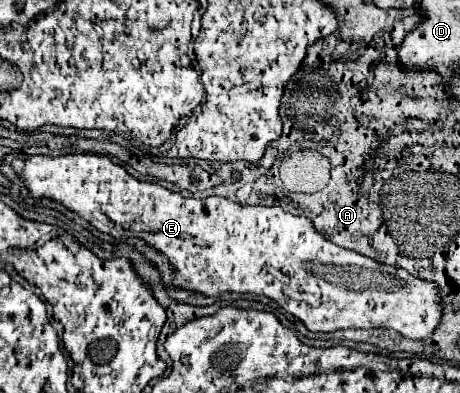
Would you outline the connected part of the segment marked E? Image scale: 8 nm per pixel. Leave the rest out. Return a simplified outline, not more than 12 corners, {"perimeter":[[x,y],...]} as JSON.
{"perimeter":[[106,155],[18,171],[174,287],[264,295],[312,333],[424,339],[438,289],[306,217],[142,183]]}

